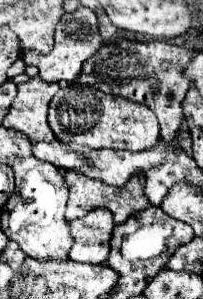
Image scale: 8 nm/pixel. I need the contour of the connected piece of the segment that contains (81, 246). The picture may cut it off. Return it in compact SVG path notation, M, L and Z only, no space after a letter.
M94 209L86 217L70 221L74 245L68 259L78 263L106 263L112 229L114 221L108 209Z

